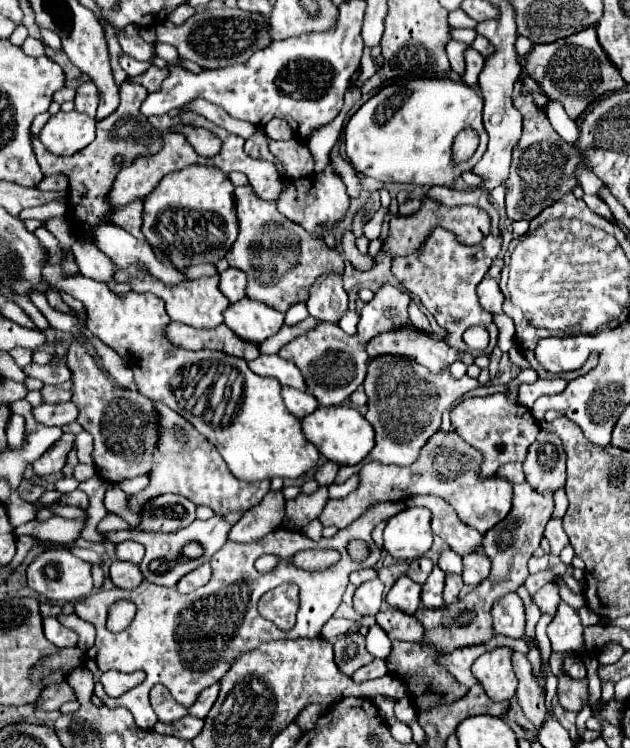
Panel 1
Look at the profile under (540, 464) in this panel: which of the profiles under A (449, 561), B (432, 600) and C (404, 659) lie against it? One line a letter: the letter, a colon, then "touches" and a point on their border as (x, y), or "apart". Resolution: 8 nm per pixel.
A: apart
B: apart
C: touches (536, 490)

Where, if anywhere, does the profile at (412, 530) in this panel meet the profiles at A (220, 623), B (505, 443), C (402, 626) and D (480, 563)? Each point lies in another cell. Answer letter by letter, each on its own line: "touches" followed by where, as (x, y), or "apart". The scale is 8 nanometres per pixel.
A: touches (397, 513)
B: apart
C: apart
D: apart

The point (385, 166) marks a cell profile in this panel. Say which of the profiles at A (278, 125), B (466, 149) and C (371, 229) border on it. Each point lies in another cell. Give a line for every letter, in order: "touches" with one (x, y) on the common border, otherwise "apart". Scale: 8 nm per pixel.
A: apart
B: touches (456, 137)
C: apart

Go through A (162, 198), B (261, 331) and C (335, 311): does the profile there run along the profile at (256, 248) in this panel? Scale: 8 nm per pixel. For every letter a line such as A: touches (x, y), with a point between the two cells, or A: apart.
A: touches (237, 222)
B: touches (265, 304)
C: touches (316, 279)

